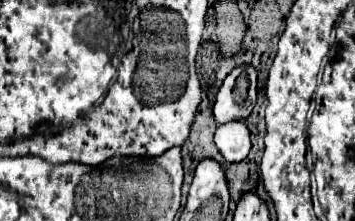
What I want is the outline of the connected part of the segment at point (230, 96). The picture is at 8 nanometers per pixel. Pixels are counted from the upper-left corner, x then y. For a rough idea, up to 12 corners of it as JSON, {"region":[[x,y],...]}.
{"region":[[253,66],[235,68],[213,104],[217,124],[245,120],[257,100]]}

